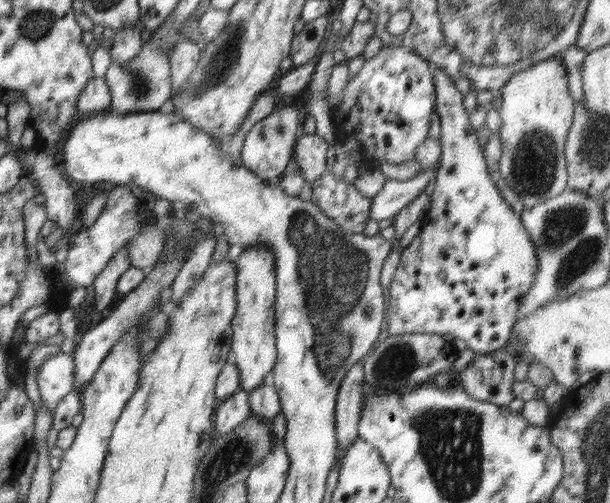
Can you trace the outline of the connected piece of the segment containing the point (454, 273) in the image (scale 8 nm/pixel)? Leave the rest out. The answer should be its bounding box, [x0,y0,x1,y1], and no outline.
[386,65,537,355]

